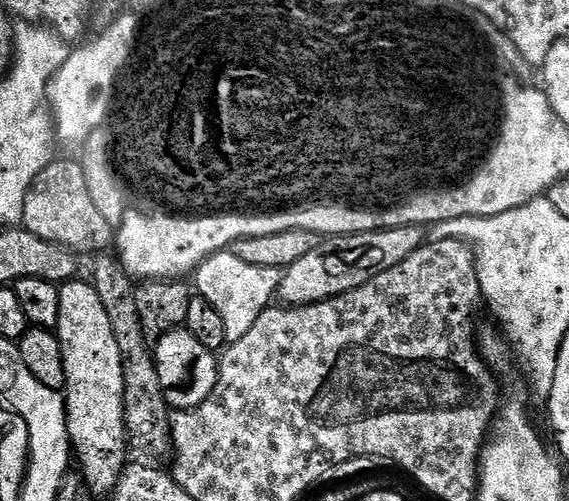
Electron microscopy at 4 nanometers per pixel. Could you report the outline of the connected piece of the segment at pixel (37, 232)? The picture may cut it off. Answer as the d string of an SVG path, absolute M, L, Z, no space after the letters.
M80 161L50 162L26 192L24 229L43 240L56 242L77 252L95 249L103 226L100 215L93 211L91 194Z

